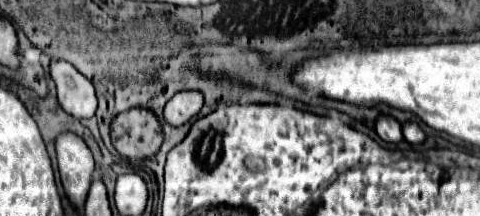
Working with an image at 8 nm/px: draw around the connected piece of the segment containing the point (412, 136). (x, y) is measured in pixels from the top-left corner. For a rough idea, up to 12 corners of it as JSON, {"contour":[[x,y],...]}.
{"contour":[[405,123],[403,135],[411,145],[421,145],[425,133],[417,123]]}

